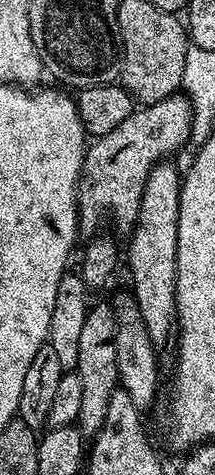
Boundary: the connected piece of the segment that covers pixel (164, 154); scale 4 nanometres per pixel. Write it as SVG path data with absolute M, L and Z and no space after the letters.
M176 92L165 100L132 109L131 114L125 116L123 126L131 126L131 134L127 128L123 128L116 133L96 137L92 141L95 143L86 147L79 173L80 179L87 181L88 178L91 181L87 186L87 199L82 199L79 207L79 228L84 235L94 235L102 227L99 225L107 210L111 210L116 224L124 232L134 227L141 192L149 172L159 162L170 159L176 151L187 145L191 131L191 105L182 93Z

